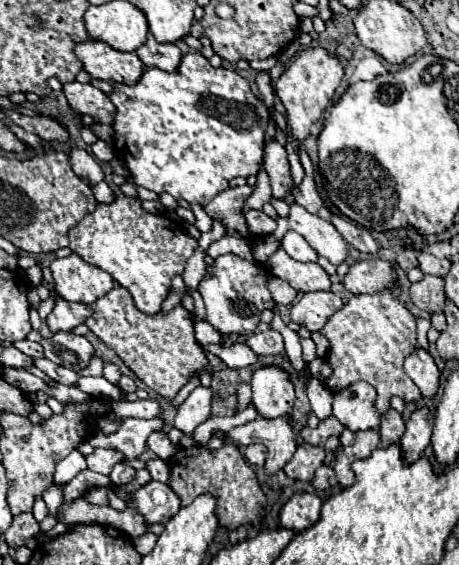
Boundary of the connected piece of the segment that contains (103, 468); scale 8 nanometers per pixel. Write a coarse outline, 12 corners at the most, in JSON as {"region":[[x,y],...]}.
{"region":[[97,448],[87,456],[93,472],[109,476],[113,466],[125,458],[115,448]]}

